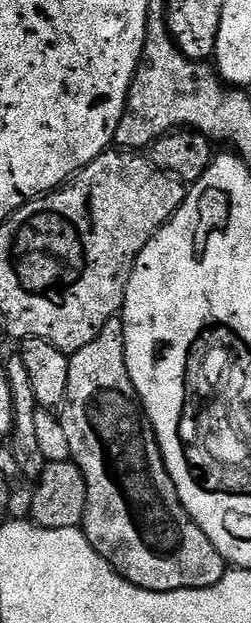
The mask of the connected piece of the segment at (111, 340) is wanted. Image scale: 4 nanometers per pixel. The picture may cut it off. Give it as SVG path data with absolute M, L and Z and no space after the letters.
M120 318L110 319L108 325L99 333L99 337L91 341L91 345L69 355L67 393L65 402L59 408L59 418L63 425L63 433L67 433L67 445L72 462L76 463L77 468L83 473L87 485L83 520L85 536L89 538L89 544L128 583L148 591L182 591L207 589L225 576L227 570L225 558L216 553L205 555L207 540L204 533L195 525L180 527L153 488L153 479L149 476L149 455L145 452L147 431L143 426L143 408L127 373L125 334Z

